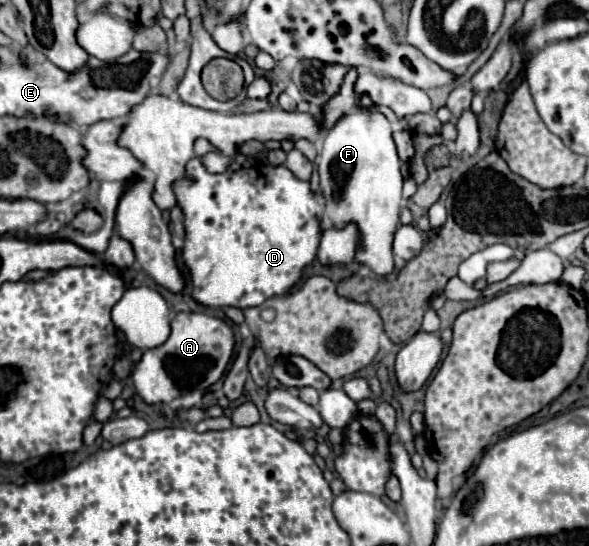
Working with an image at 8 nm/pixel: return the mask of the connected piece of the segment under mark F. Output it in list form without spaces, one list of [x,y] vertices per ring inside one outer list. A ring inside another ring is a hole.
[[[350,111],[330,127],[316,159],[320,191],[324,195],[324,215],[334,227],[342,227],[348,221],[358,225],[362,233],[362,249],[358,249],[356,261],[376,275],[388,275],[394,269],[390,237],[398,227],[402,209],[400,157],[392,133],[392,125],[384,113]]]

